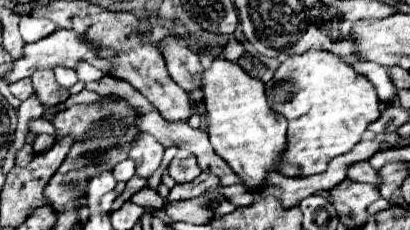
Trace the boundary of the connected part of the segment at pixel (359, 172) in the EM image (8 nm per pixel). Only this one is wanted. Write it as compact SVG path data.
M358 161L358 163L352 163L348 167L348 179L352 181L360 181L360 183L372 183L372 185L378 185L378 173L376 169L370 167L368 161Z

